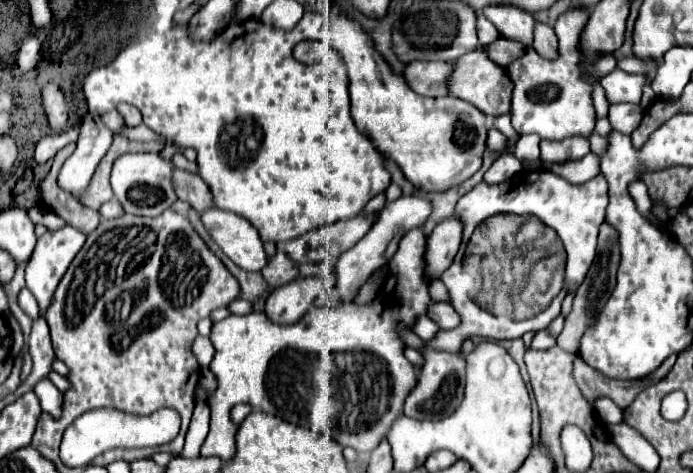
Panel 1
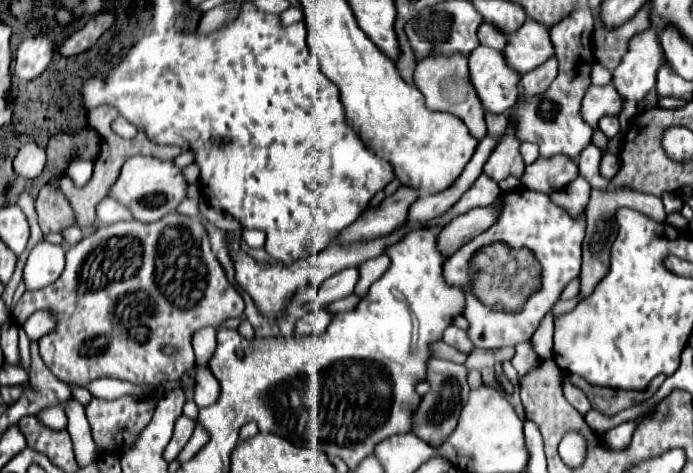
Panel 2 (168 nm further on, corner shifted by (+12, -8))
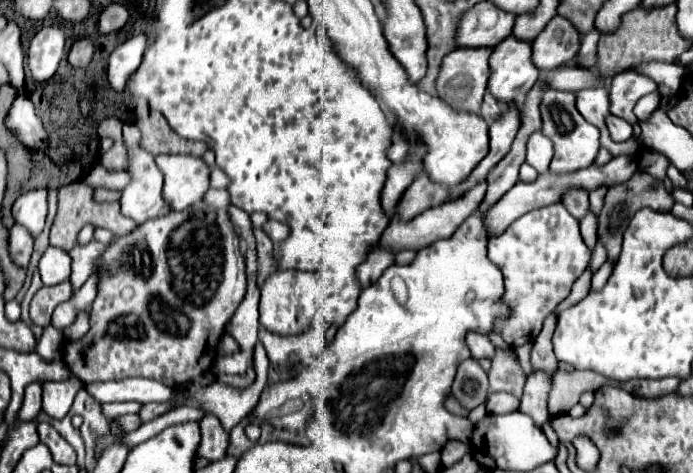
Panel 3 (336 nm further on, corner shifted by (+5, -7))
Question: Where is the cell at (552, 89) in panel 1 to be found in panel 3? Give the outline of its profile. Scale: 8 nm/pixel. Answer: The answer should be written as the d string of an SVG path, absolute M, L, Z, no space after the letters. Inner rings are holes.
M547 90L541 100L541 118L543 118L543 134L553 140L555 156L551 160L551 172L565 174L587 168L595 162L599 152L599 130L591 126L575 108L575 94L573 92L559 92Z

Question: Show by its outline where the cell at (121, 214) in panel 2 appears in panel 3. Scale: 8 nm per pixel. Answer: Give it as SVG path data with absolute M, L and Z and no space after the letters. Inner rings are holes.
M125 124L123 126L123 142L127 146L127 154L129 154L129 164L127 164L127 172L131 176L131 182L127 184L127 188L123 188L121 192L121 212L129 218L133 218L135 222L143 224L151 218L157 218L157 216L163 216L163 214L169 214L171 208L167 206L161 190L163 190L163 174L159 172L159 168L155 166L155 158L153 154L149 154L147 150L141 148L141 132L137 126L133 124Z

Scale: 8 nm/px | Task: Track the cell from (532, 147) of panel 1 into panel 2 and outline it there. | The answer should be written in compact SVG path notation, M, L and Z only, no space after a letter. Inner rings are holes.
M522 143L520 145L520 155L522 155L524 163L530 165L530 163L534 163L538 159L538 147L534 143Z

